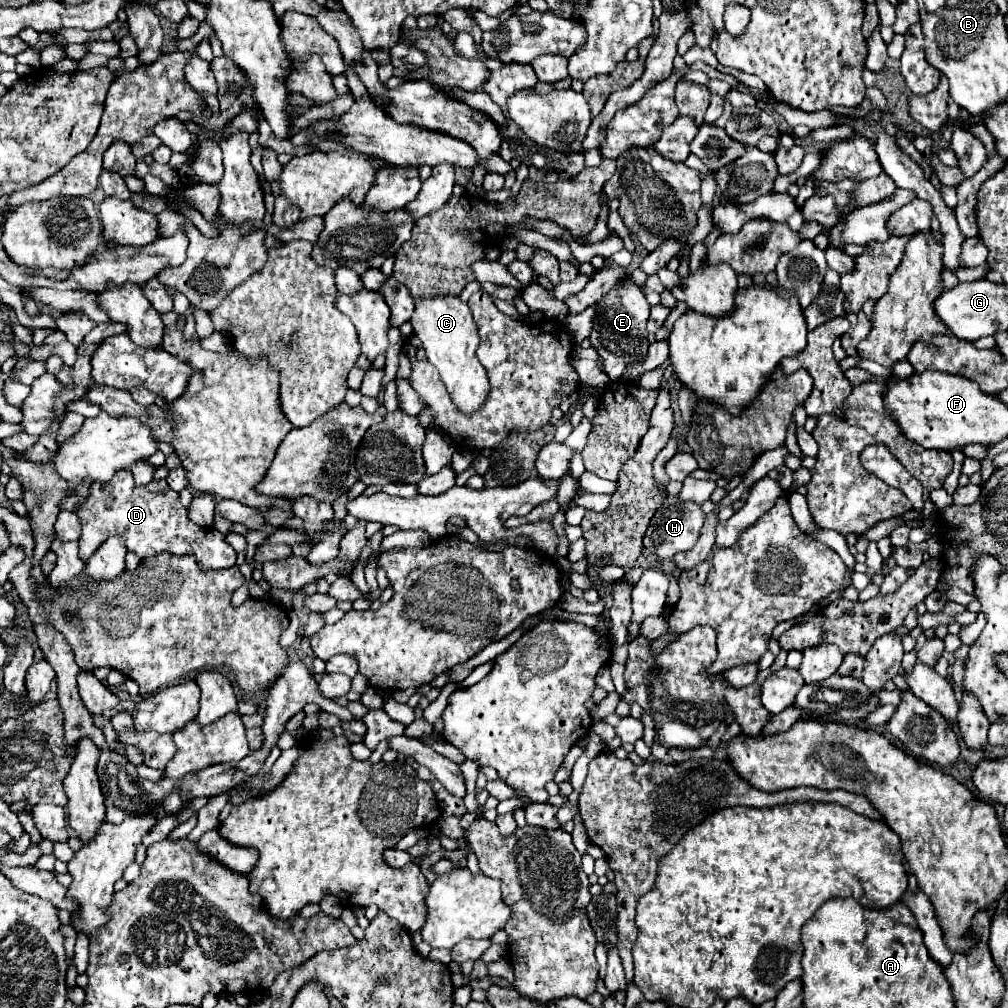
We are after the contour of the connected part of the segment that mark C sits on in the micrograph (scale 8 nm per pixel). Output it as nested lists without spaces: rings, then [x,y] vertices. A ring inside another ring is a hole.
[[[435,296],[415,302],[415,314],[411,316],[411,324],[415,336],[425,348],[427,360],[437,368],[457,410],[463,414],[477,412],[485,404],[491,386],[487,372],[475,354],[479,346],[479,334],[467,302],[463,302],[459,296]]]

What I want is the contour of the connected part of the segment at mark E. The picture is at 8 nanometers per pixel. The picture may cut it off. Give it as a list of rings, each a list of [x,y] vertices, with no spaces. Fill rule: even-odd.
[[[619,282],[603,300],[599,302],[599,314],[591,332],[591,346],[599,350],[599,356],[605,362],[605,372],[611,380],[621,378],[631,364],[641,364],[647,358],[649,340],[647,340],[647,320],[649,304],[643,290],[633,282]]]

